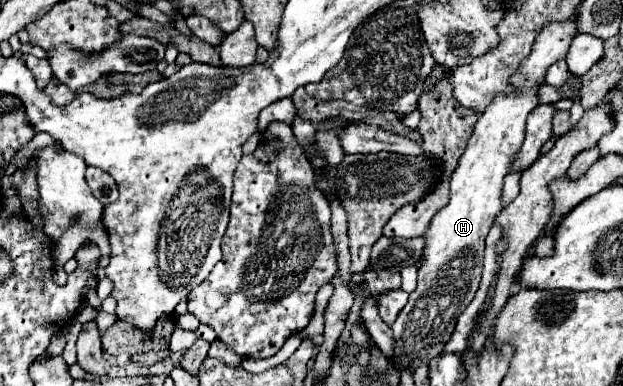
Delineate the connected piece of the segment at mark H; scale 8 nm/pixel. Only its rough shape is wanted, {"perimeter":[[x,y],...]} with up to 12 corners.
{"perimeter":[[575,16],[549,22],[479,122],[451,200],[423,234],[419,286],[391,326],[393,362],[441,354],[481,282],[503,178],[565,60]]}

